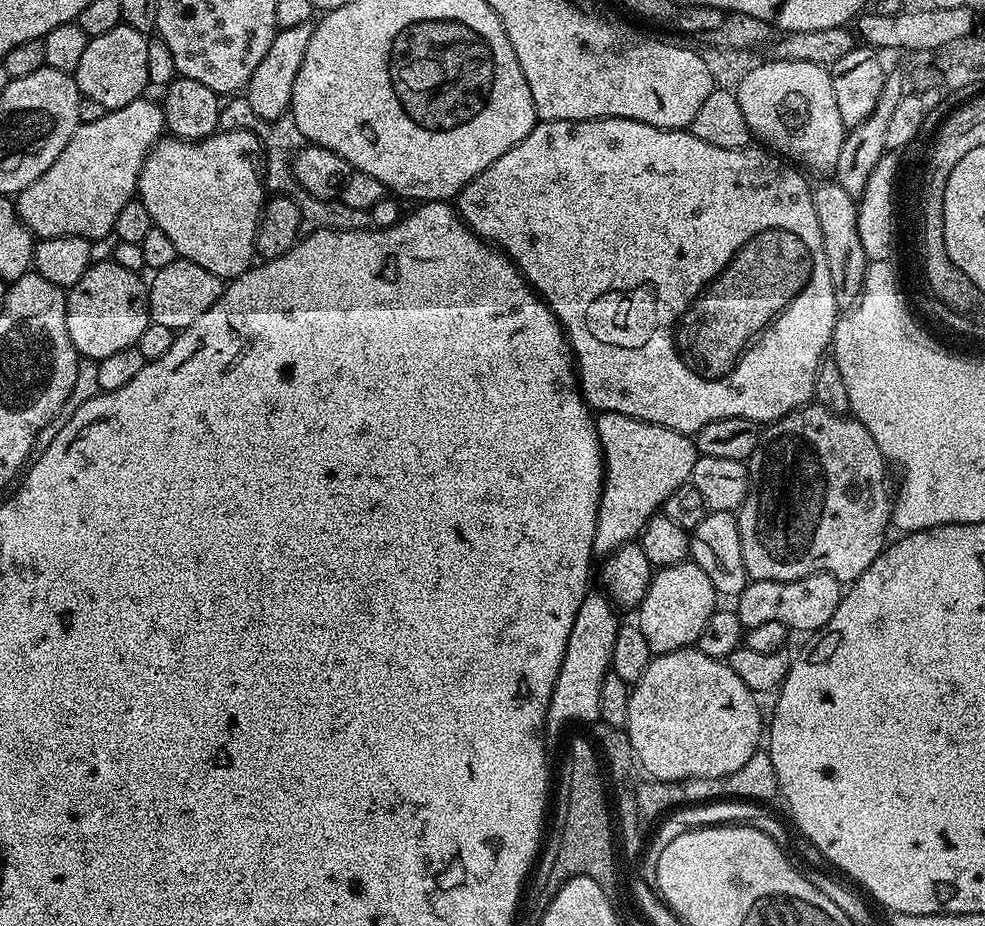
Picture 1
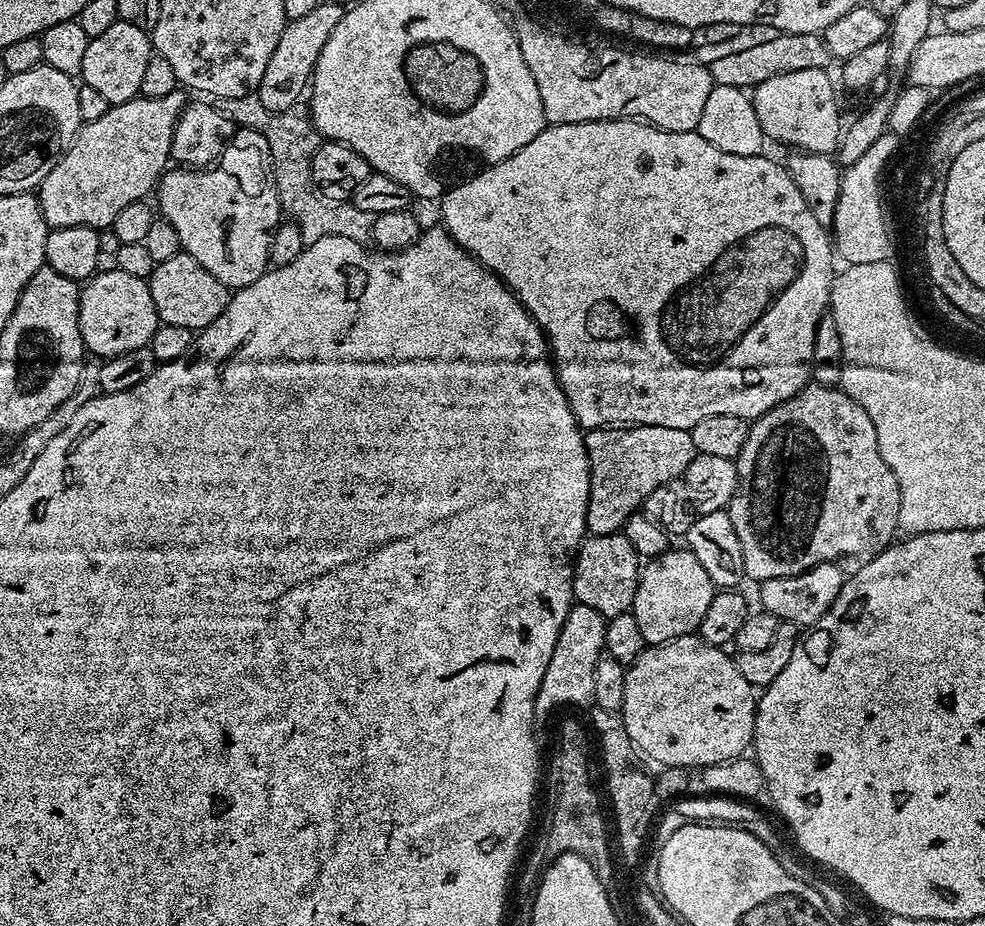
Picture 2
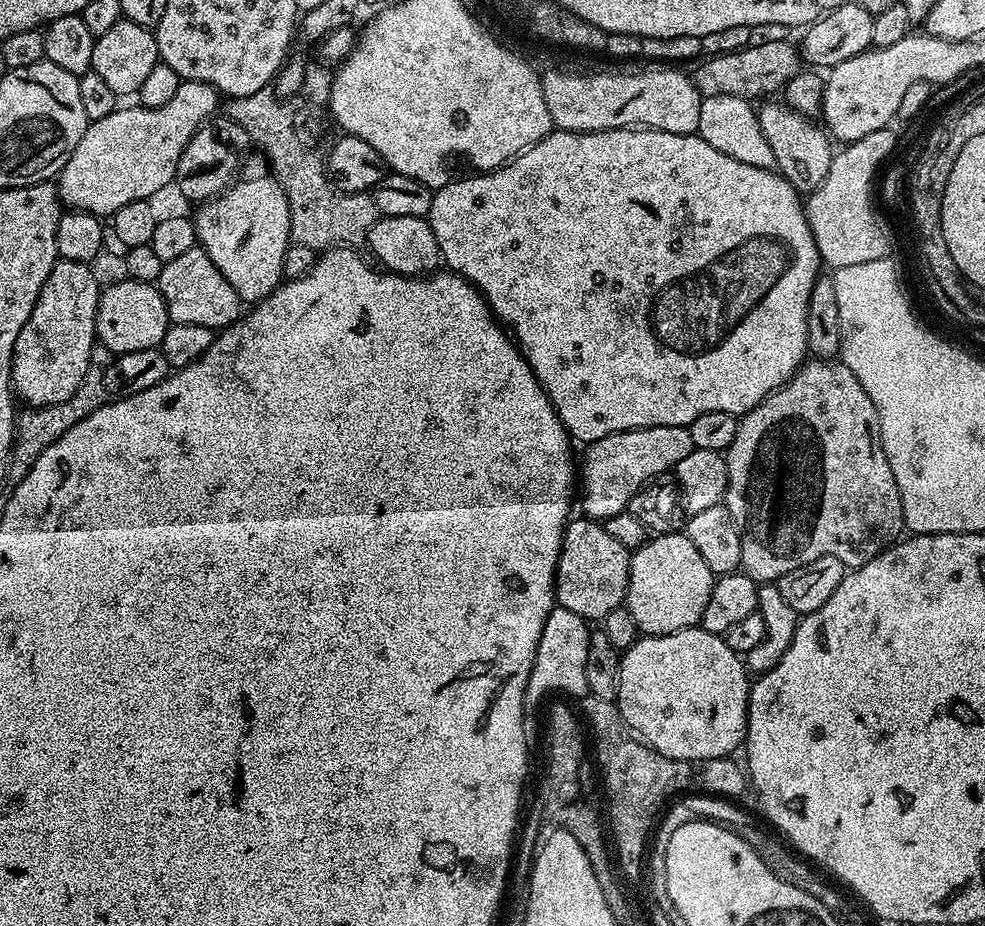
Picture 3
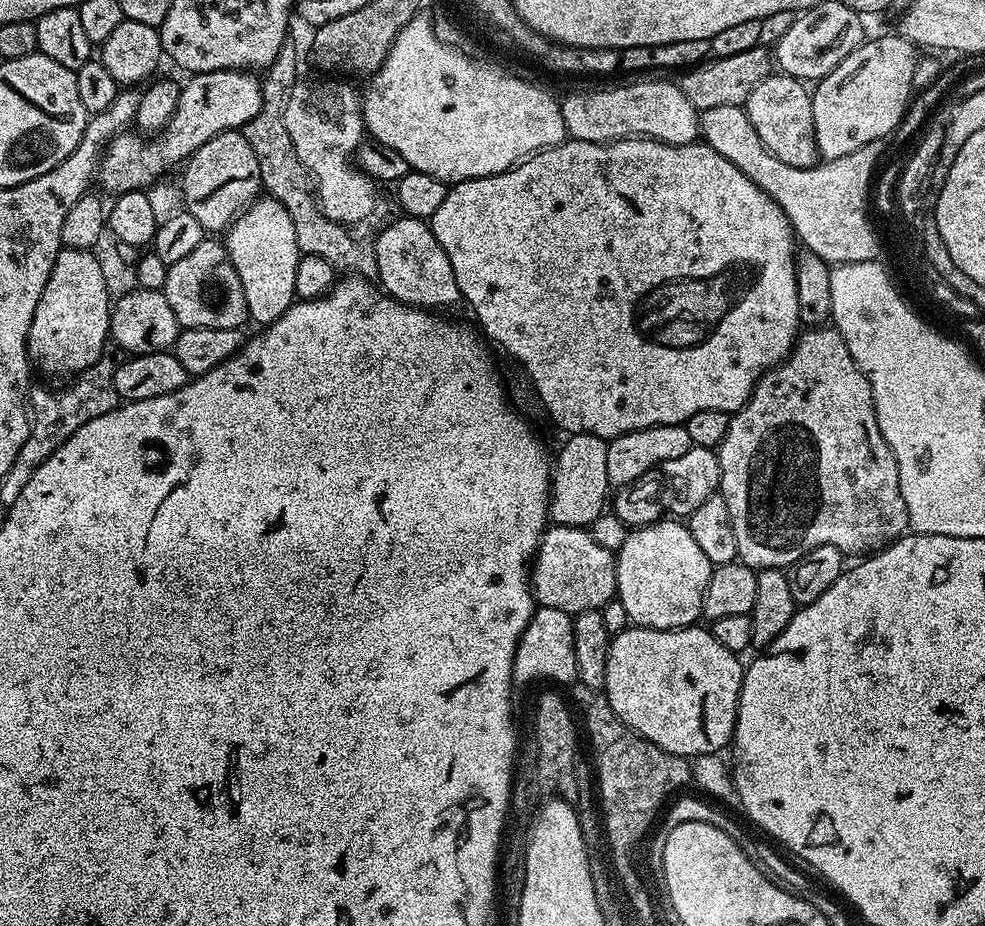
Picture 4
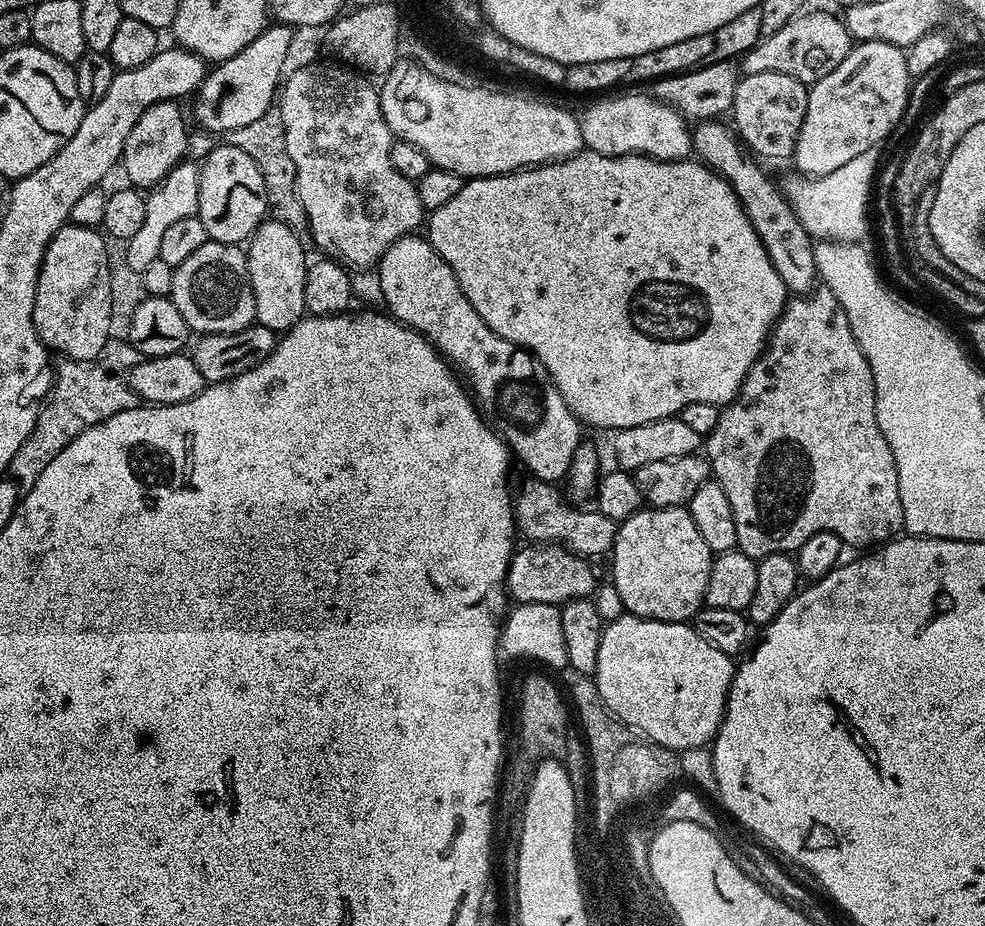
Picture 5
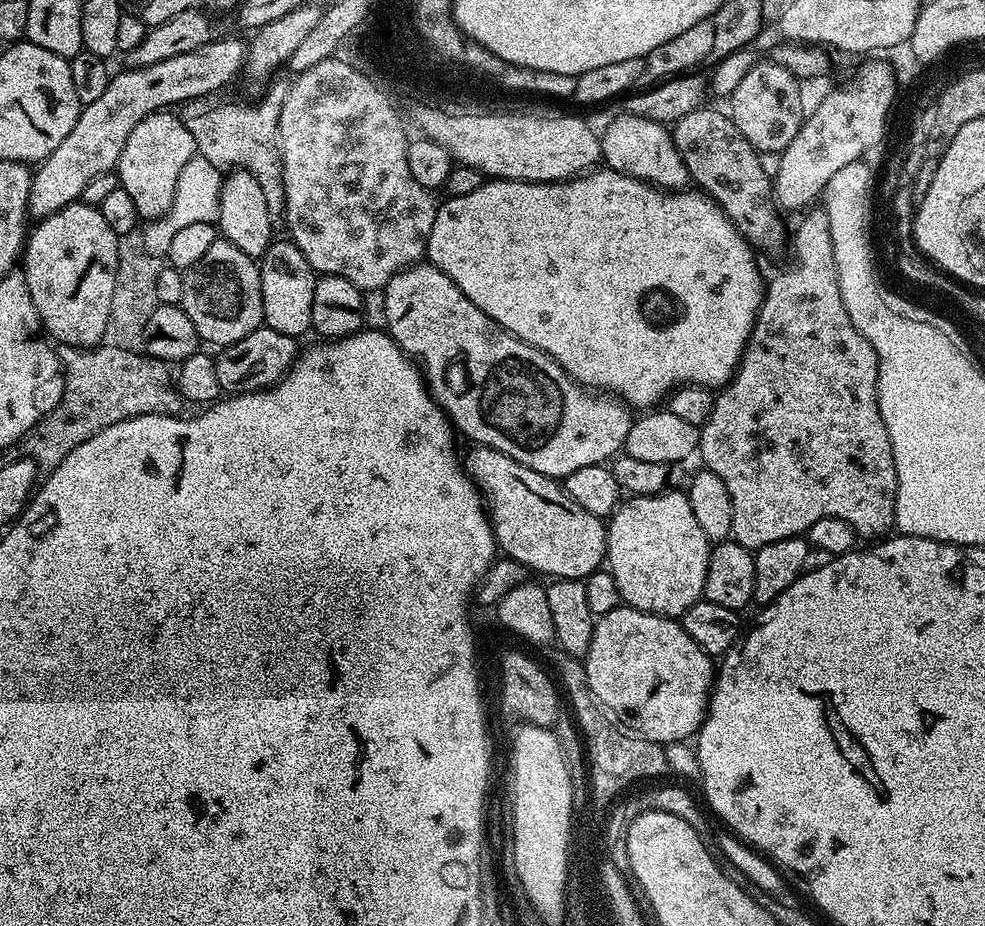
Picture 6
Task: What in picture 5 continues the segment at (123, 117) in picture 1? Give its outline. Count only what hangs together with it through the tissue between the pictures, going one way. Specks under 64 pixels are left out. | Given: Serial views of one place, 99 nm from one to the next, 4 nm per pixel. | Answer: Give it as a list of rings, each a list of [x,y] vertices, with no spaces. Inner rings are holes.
[[[273,23],[264,29],[261,36],[254,38],[254,42],[246,46],[246,50],[234,54],[234,58],[215,65],[205,75],[194,96],[196,120],[205,128],[203,129],[205,133],[229,134],[249,126],[250,123],[258,121],[273,111],[274,101],[282,84],[282,73],[285,71],[284,63],[289,63],[290,60],[288,51],[292,31],[293,29],[287,24]]]

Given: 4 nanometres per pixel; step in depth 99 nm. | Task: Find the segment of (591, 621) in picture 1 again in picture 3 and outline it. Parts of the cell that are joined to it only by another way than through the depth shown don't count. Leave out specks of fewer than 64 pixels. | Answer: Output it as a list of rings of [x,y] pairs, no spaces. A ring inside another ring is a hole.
[[[553,607],[552,613],[546,618],[546,626],[542,626],[542,638],[538,638],[538,650],[534,654],[528,689],[524,695],[525,717],[532,718],[540,699],[547,692],[565,692],[566,695],[577,698],[589,695],[586,682],[586,650],[591,637],[589,621],[568,609]]]

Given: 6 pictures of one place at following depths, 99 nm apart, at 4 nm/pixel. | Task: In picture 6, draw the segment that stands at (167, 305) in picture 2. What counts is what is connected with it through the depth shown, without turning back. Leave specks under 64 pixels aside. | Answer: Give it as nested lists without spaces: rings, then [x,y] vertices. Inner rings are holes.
[[[217,238],[206,255],[198,258],[194,266],[183,269],[182,298],[180,307],[186,318],[194,322],[194,330],[205,345],[227,346],[246,338],[264,324],[262,310],[262,286],[260,269],[251,256],[242,254],[238,246],[230,241]]]

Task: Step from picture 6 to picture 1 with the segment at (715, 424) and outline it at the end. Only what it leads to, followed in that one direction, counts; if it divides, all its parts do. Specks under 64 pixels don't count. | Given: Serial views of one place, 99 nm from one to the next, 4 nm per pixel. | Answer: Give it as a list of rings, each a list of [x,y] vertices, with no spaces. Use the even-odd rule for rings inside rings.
[[[809,402],[803,408],[797,408],[796,411],[786,414],[782,419],[771,421],[761,431],[758,446],[746,463],[748,497],[740,505],[736,521],[742,538],[742,558],[746,562],[746,570],[752,580],[797,580],[806,578],[810,574],[825,572],[835,580],[851,582],[858,579],[872,565],[874,558],[878,558],[884,551],[886,547],[884,535],[887,534],[888,528],[890,529],[894,496],[891,491],[888,493],[888,472],[884,469],[886,461],[882,450],[878,450],[878,442],[874,442],[870,430],[866,430],[866,426],[860,420],[848,414],[826,410],[821,404]]]

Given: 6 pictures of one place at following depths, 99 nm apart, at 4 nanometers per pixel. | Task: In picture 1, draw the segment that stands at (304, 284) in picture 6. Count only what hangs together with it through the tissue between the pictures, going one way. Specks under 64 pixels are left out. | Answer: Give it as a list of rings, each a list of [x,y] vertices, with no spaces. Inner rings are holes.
[[[244,129],[221,131],[201,140],[161,138],[148,151],[136,183],[138,198],[146,206],[154,227],[174,242],[177,257],[189,260],[202,270],[231,282],[253,267],[257,259],[256,231],[266,203],[266,185],[262,175],[262,145],[255,132]]]

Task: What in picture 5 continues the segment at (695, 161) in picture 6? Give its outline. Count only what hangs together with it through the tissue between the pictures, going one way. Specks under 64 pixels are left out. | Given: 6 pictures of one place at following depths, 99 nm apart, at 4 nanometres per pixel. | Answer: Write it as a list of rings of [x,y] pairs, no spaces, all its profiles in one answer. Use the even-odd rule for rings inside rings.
[[[708,119],[697,123],[691,129],[693,153],[701,164],[707,164],[720,173],[724,181],[732,187],[758,238],[766,246],[768,257],[774,262],[774,268],[778,270],[784,287],[789,293],[808,295],[818,284],[814,262],[814,237],[804,229],[783,191],[755,164],[757,161],[746,151],[745,145],[737,138],[733,129],[727,123],[719,123],[722,123],[719,119]]]

